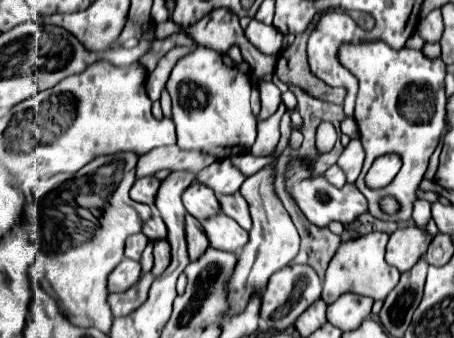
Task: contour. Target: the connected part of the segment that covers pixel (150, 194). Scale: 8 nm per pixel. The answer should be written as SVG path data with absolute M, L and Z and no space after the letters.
M142 177L134 183L132 191L130 191L130 197L138 203L146 203L146 205L154 205L154 199L156 199L156 193L160 189L160 179L156 177Z

